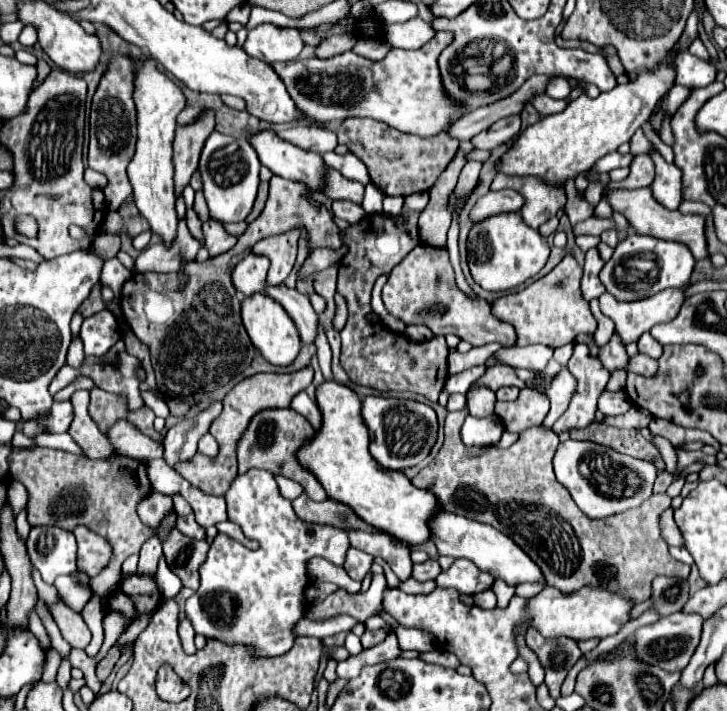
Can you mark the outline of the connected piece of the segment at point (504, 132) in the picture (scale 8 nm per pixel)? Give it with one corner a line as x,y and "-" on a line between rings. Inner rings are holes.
509,116
509,118
495,122
489,130
477,134
471,142
473,142
475,148
491,148
491,146
503,144
505,140
517,136
519,128
521,128
519,116

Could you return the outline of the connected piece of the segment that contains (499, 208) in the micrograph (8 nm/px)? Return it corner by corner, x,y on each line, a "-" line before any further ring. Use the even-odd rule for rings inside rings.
515,190
489,192
475,202
475,206
469,212
469,218
475,224
475,222
481,222
483,218
489,218
489,216
495,216
495,214
517,212
521,206
523,206
523,198

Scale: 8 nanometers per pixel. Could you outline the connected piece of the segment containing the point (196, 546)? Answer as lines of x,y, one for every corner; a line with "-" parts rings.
173,528
171,534
167,534
167,538
161,538
161,544
169,568
181,578
183,586
197,590
199,588
197,568
205,560
209,544
205,540
193,540
189,536
183,536
177,528

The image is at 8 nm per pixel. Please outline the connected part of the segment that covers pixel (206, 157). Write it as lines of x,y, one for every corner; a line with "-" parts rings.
211,132
201,152
199,170
203,178
203,194
209,206
209,218
217,222
241,222
253,208
259,186
259,158
253,148
235,148
235,138

